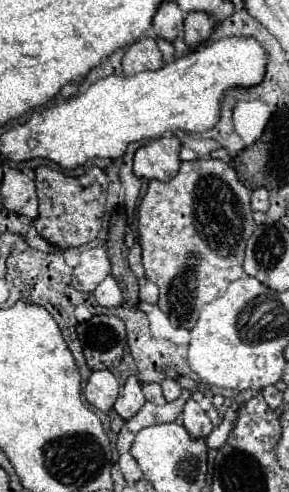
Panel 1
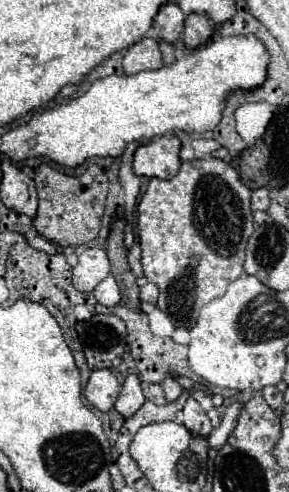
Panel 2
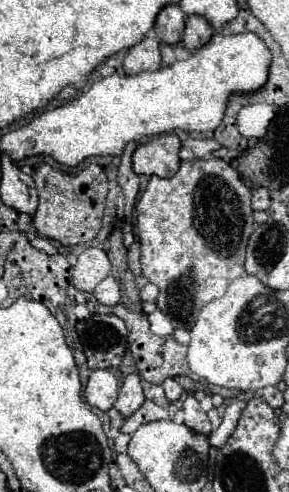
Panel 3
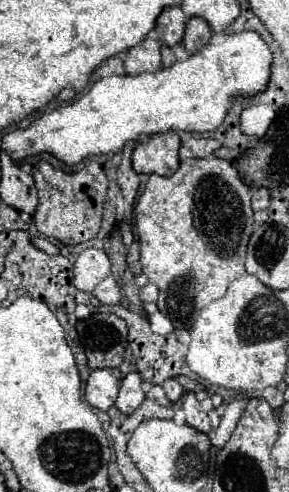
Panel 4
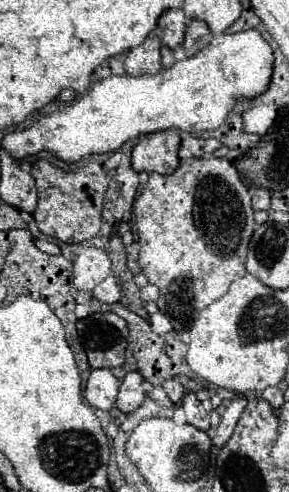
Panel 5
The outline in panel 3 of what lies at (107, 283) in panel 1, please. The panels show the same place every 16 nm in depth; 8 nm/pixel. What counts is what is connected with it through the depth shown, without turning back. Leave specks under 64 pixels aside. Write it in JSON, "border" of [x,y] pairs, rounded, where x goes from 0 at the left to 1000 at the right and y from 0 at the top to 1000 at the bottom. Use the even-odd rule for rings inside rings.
{"border":[[[374,561],[360,565],[318,593],[332,602],[332,610],[346,618],[367,618],[367,622],[394,622],[415,614],[415,585],[408,585],[408,573],[394,569],[394,561]]]}

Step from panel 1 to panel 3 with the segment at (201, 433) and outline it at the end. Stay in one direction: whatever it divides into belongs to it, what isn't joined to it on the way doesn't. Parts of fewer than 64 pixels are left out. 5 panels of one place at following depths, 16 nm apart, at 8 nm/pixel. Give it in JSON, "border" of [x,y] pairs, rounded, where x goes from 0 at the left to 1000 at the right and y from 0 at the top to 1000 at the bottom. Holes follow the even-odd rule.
{"border":[[[664,801],[644,809],[630,833],[637,833],[637,862],[644,862],[644,866],[671,870],[671,874],[692,878],[692,882],[727,882],[727,874],[734,874],[727,850],[720,850],[720,841],[692,829],[685,813],[678,813]]]}

